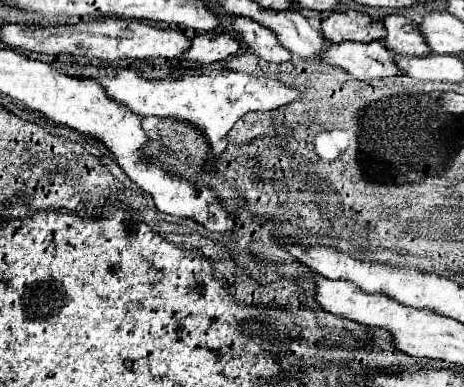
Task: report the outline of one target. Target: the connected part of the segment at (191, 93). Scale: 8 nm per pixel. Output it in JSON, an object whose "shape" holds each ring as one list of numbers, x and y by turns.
{"shape":[[81,67,81,77,97,79,107,91,107,95,121,105,133,109,137,115,157,115,157,117,179,117,185,121,203,127,205,133,211,135,213,143,213,159,219,159,227,149,227,133,235,125,239,117,249,111,271,111,285,107,303,99,303,91,287,87,277,77,265,75,247,75,235,71,221,71,215,75,183,75,179,79,157,79,147,81,133,69,119,69,115,75,105,75,99,67]]}

